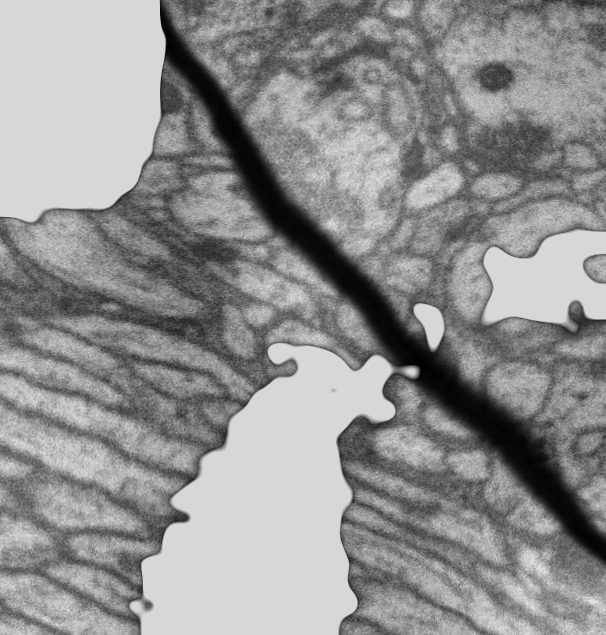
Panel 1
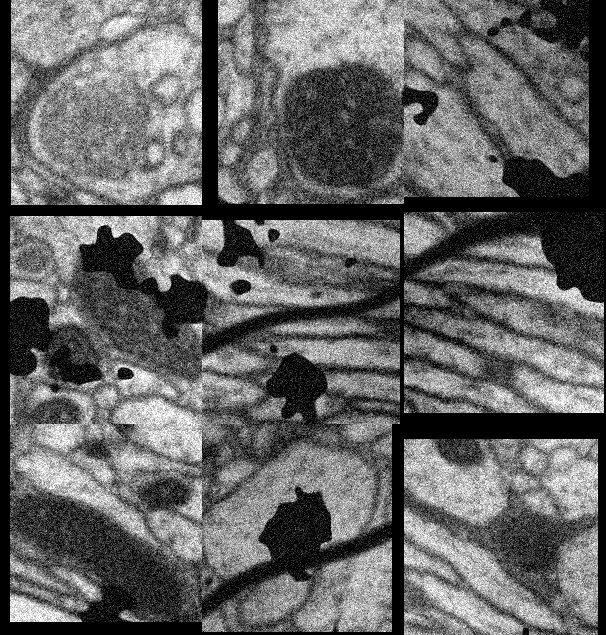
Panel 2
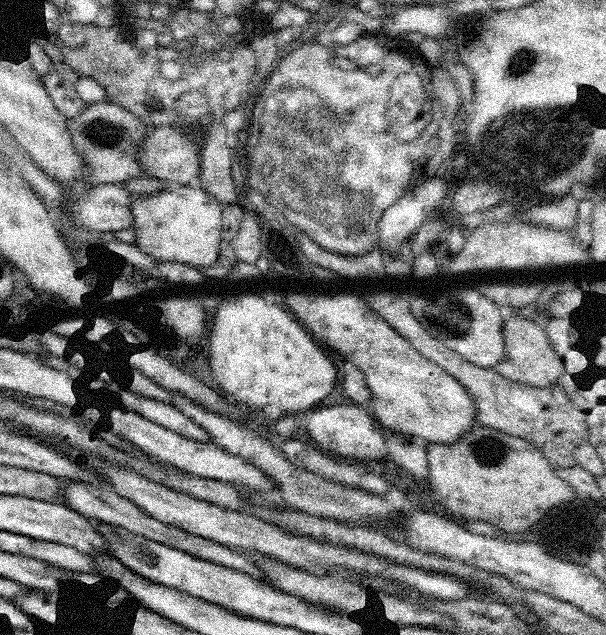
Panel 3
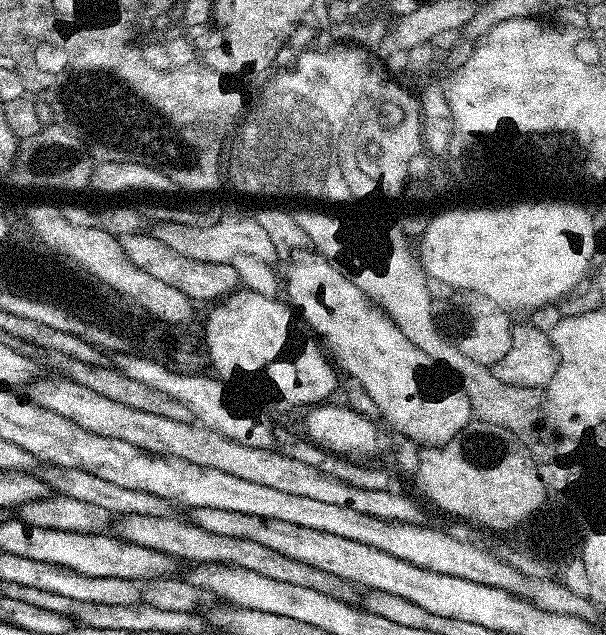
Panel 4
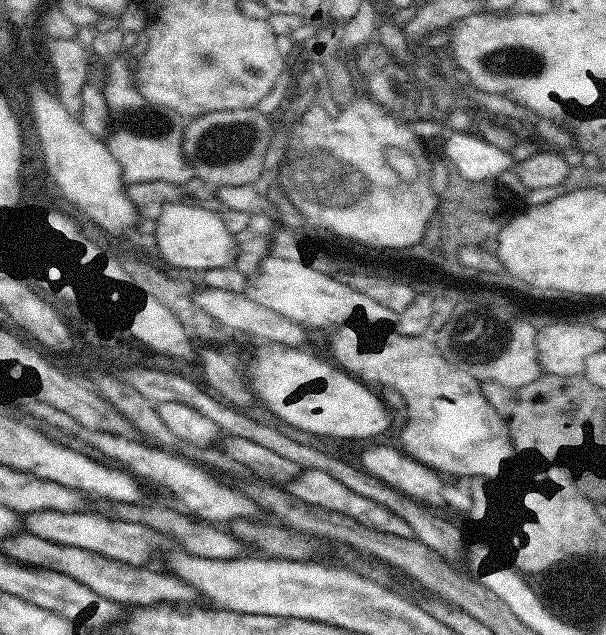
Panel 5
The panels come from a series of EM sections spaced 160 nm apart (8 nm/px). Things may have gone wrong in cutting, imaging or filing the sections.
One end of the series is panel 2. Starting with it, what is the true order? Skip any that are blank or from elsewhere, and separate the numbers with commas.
2, 4, 3, 1, 5

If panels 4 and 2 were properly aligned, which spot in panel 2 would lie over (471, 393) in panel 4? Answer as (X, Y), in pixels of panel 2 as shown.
(237, 622)

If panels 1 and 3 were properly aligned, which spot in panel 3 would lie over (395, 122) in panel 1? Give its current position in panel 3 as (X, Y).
(409, 114)

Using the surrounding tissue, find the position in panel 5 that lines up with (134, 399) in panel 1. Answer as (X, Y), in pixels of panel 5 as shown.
(121, 422)

